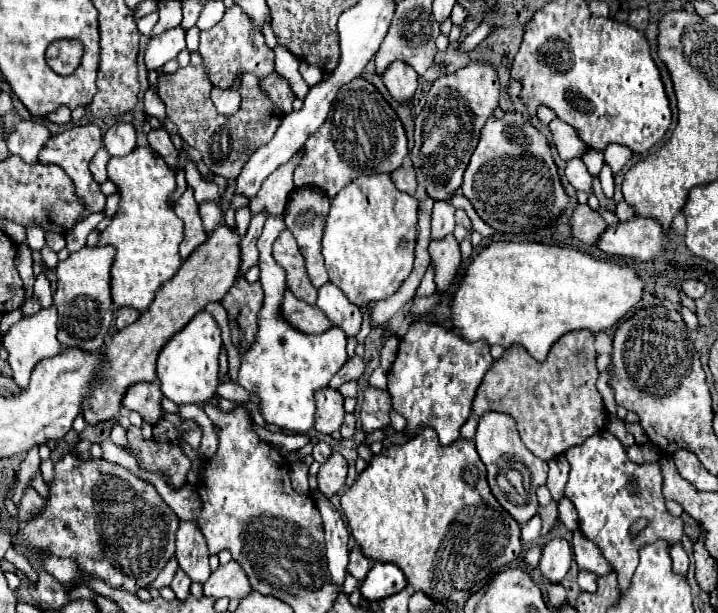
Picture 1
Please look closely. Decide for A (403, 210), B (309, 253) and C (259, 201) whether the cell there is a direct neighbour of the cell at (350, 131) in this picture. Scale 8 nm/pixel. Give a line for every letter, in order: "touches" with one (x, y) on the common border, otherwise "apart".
A: touches (358, 177)
B: touches (316, 188)
C: touches (295, 168)

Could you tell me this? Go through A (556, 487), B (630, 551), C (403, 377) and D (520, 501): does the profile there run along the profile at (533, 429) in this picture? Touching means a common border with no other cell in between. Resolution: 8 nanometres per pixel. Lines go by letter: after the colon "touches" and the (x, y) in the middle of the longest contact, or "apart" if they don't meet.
A: touches (554, 457)
B: touches (583, 442)
C: touches (479, 386)
D: touches (516, 433)

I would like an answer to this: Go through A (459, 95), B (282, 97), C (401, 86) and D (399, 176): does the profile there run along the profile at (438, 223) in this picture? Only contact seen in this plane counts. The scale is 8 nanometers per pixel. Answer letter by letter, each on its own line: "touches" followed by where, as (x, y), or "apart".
A: touches (441, 200)
B: apart
C: apart
D: apart

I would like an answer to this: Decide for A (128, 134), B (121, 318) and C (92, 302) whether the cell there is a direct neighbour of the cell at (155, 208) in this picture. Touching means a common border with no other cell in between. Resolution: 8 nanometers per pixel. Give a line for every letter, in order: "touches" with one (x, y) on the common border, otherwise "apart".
A: touches (124, 155)
B: touches (129, 307)
C: touches (109, 273)

